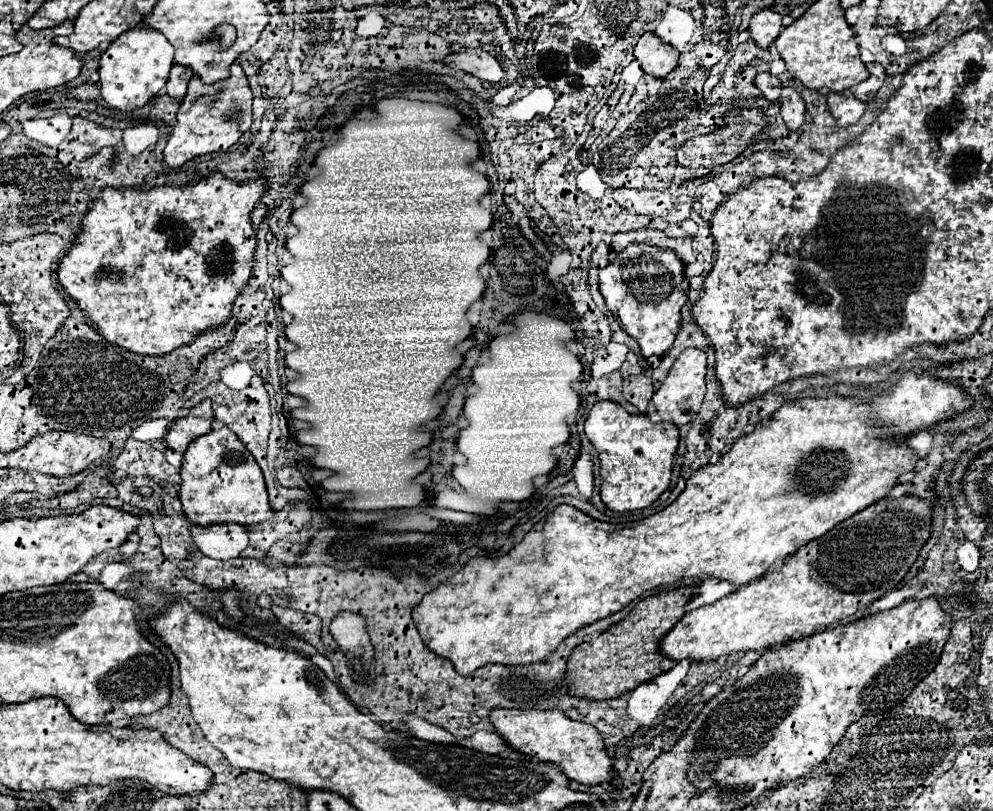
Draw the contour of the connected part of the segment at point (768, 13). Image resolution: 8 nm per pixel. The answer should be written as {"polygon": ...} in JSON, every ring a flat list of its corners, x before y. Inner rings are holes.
{"polygon":[[762,9,752,17,748,31,760,49,768,49,782,31,780,15,772,9]]}

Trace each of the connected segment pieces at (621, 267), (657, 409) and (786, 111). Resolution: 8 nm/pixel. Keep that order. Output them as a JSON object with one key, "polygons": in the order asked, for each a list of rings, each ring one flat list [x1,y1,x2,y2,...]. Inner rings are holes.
{"polygons":[[[630,245,618,257,634,257,634,259,632,261,614,261,600,271,600,293,606,301,606,307,612,311,612,315,622,325,622,329,630,337,636,339,644,357,650,357,650,355,662,357,672,347,674,337,680,327,680,309,686,301,686,291,682,287,684,263,680,261,680,257,676,253,662,249,662,247,648,247,648,245]],[[696,347,682,351,680,357,676,359,676,363,672,365,668,377,664,379,660,389,654,393,654,397,650,399,650,405,648,405,648,411,646,411,650,421,652,423,672,421,676,425,690,423,692,417,702,407,702,399,704,399,704,393,706,393,704,377,706,377,706,353,702,349,696,349]],[[784,87,782,95,780,95,780,105,782,105,780,115,782,115,784,123,788,125,788,129,790,131,798,131,800,125,804,123,804,113,806,113,802,97,794,89]]]}

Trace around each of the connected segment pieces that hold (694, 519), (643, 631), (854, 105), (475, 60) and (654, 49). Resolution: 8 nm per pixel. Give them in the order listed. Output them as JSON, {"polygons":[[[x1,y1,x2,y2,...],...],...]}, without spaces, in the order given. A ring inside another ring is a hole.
{"polygons":[[[912,371,904,373,900,377,900,381,886,393,874,397,872,401,862,401,858,397,838,397,838,395,830,395,826,399,800,399,796,403,788,403,788,405,782,405,770,419,768,425,758,425,750,435,744,435,740,437,732,449,728,453,724,453,716,465,706,465,702,469,698,469,688,481,686,481,686,489,678,495,678,499,674,503,670,503,666,509,662,509,660,513,652,515,652,517,646,517,642,521,636,521,632,525,616,525,616,523,604,523,604,521,598,521,598,519,592,519,590,515,578,511,576,507,572,505,558,505,554,507,548,515,546,515,546,521,540,521,536,523,526,535,524,539,512,547,506,555,502,557,496,557,496,559,490,559,490,557,472,557,468,559,468,563,456,571,450,579,446,579,444,583,440,583,434,591,426,593,424,599,420,601,420,605,416,605,416,609,412,609,412,617,414,617,414,623,420,631,420,637,424,641,424,645,428,649,432,649,436,655,440,657,446,657,452,661,452,665,456,667,456,671,460,675,468,675,472,673,474,669,478,667,484,667,488,663,500,663,500,665,508,665,508,667,514,667,514,665,528,665,528,663,536,663,536,661,544,661,546,657,550,657,560,641,564,641,568,635,572,635,574,631,598,621,598,619,604,619,620,609,624,609,630,601,634,601,636,597,644,595,646,591,654,591,662,585,676,585,680,583,682,579,704,579,704,577,710,577,710,579,718,579,718,581,728,581,732,583,734,587,740,587,740,585,746,585,750,583,752,579,758,579,762,577,772,565,776,565,778,561,782,561,786,555,790,553,796,553,802,545,806,545,808,541,812,539,818,539,822,537,824,533,828,533,836,523,842,523,846,521,848,517,852,517,854,513,866,509,868,505,872,505,874,501,886,497,886,493,898,483,898,477,902,473,908,473,908,471,914,471,918,467,918,457,908,449,908,447,900,447,898,445,898,439,896,435,910,435,912,429,924,429,924,427,930,427,934,425,936,421,944,419,944,417,950,417,952,413,960,413,964,409,968,409,972,405,972,399,964,395,964,391,954,385,954,383,946,383,946,381,940,381,932,375,916,375],[880,427,888,427,888,433,880,433,878,429]],[[688,587,650,595,638,601,636,607,622,621,614,623,604,633,580,643,568,659,568,693,572,693,574,697,588,697,594,701,614,699,676,665,674,661,668,661,660,655,658,641,684,617,684,607,688,605,690,595,692,589]],[[846,89,842,93,828,93,826,99,828,99,830,113,834,115,834,119,840,127,854,125,866,111,866,105,860,99,856,99,850,89]],[[466,49,460,53,452,53,444,59,444,63,448,63,450,67,468,71,482,81,492,81,492,83,500,83,506,75,498,59,482,49]],[[644,33,634,47,634,57,642,71,656,79,664,79,678,65,678,55,672,45,662,43,654,33]]]}

